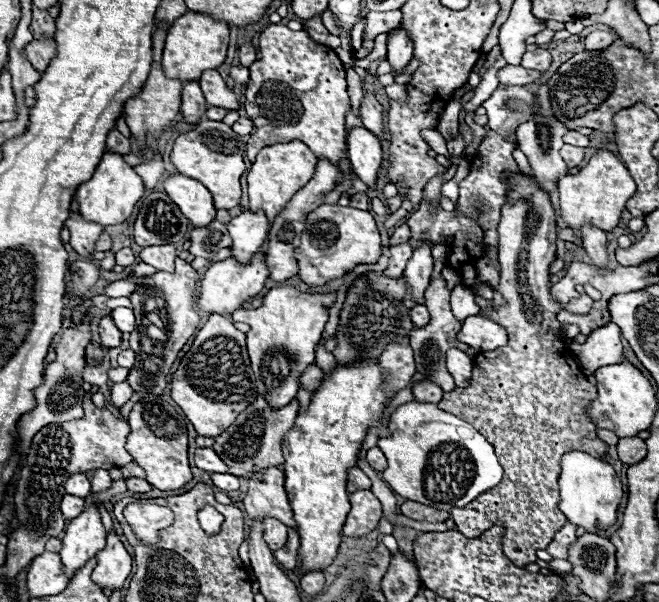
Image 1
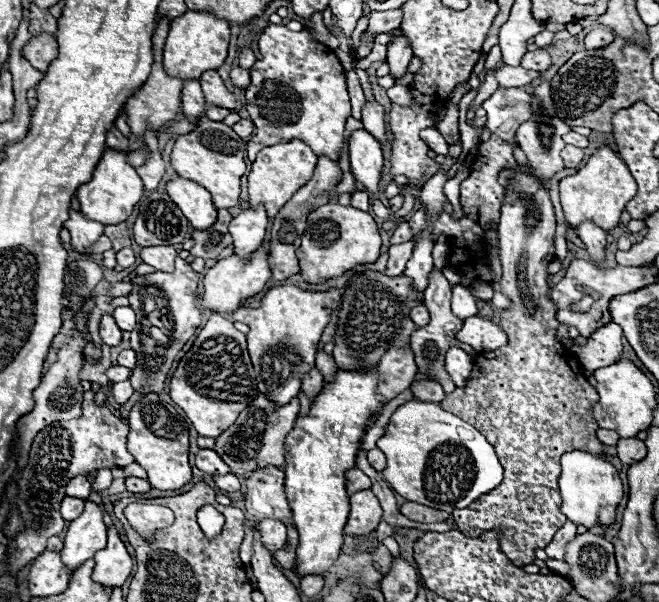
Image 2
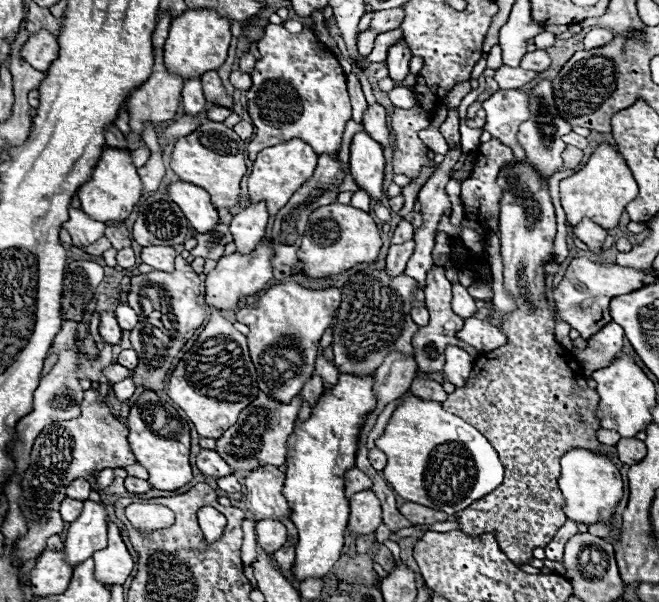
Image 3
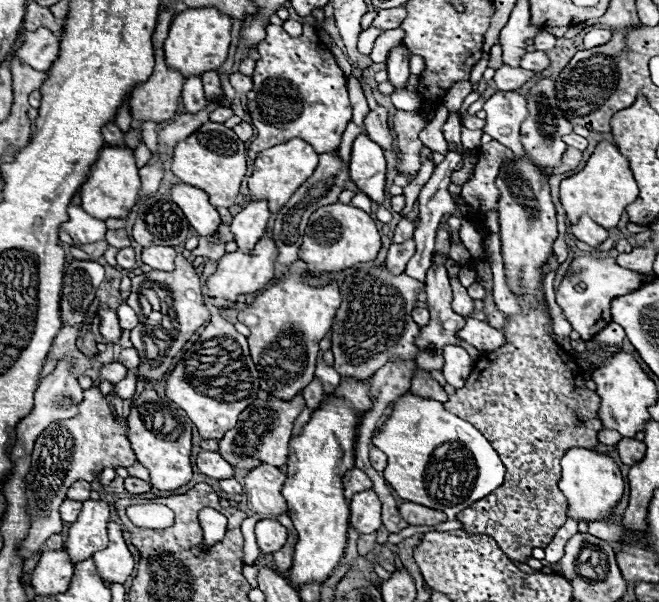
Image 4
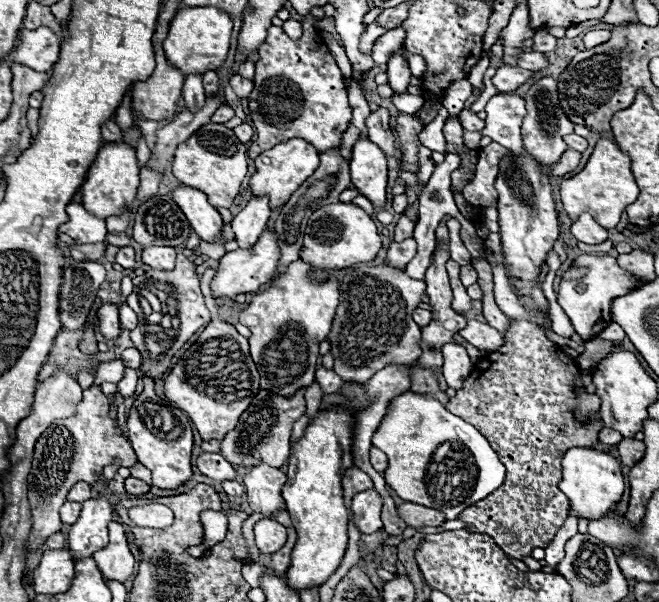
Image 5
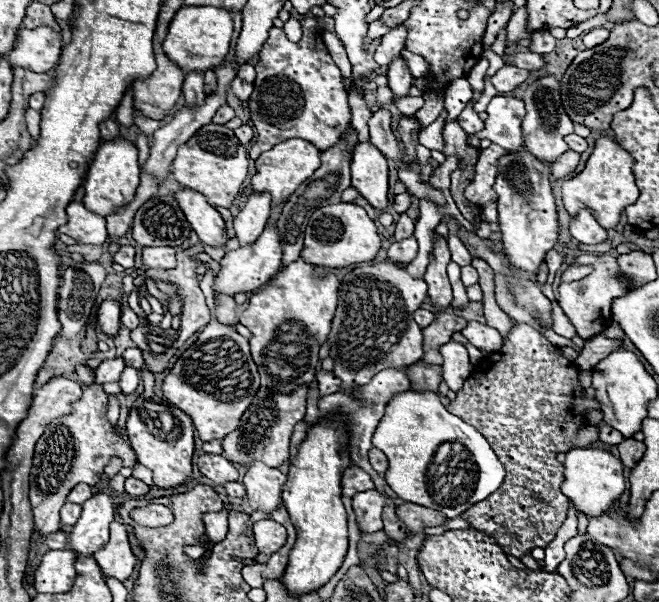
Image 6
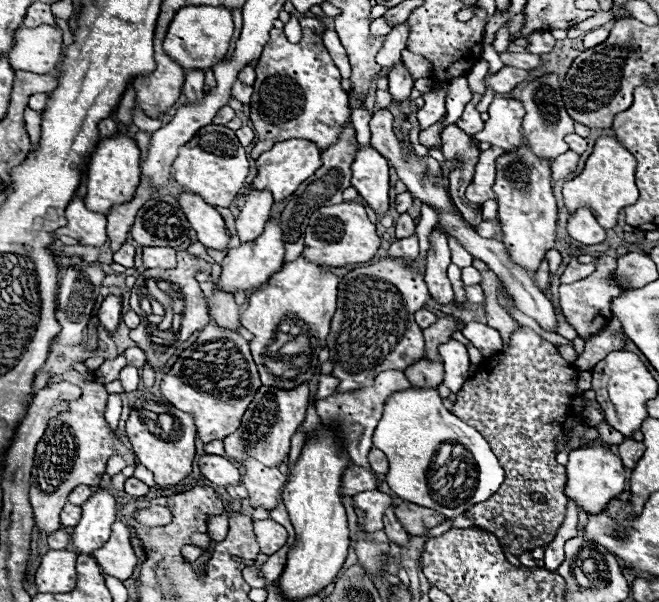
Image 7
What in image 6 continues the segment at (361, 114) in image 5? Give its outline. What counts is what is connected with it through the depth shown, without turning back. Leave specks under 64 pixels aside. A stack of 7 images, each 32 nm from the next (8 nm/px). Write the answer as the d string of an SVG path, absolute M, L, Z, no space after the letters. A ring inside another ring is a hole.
M352 84L352 88L350 88L348 94L350 94L350 108L352 108L352 122L350 124L358 130L358 140L366 142L368 140L368 126L366 126L366 122L372 116L372 112L366 106L364 96L360 92L356 92L354 84Z

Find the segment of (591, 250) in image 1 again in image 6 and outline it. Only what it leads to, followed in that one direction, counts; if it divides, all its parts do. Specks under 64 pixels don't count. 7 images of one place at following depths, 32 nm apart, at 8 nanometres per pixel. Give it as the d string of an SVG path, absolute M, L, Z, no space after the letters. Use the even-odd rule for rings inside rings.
M582 210L576 218L572 218L570 234L582 244L600 244L606 240L606 230L594 220L588 210Z

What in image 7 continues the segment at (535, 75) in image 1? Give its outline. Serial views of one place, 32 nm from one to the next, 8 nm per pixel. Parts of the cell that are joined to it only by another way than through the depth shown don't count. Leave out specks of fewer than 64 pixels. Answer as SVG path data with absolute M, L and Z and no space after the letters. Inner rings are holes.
M504 66L502 70L498 70L496 74L492 76L486 76L484 84L492 86L498 94L506 94L506 92L512 92L520 82L524 82L528 76L526 70L520 70L520 68L512 68L512 66Z

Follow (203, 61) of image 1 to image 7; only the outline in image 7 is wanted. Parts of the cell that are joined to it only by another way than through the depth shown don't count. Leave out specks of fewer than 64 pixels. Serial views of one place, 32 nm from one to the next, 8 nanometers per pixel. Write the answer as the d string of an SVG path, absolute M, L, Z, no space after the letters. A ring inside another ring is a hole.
M184 6L176 12L174 20L170 22L170 28L168 28L168 34L164 40L164 52L170 58L174 58L184 70L188 70L188 68L208 70L214 64L224 60L232 32L234 32L234 22L232 22L232 12L228 8Z

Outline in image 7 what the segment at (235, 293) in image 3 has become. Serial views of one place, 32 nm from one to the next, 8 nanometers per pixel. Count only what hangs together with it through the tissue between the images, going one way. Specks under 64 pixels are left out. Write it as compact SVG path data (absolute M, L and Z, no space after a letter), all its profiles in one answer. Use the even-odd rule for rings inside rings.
M278 220L266 222L266 228L258 236L258 240L246 242L246 244L240 244L238 248L228 250L226 258L222 260L222 274L214 286L224 292L234 294L238 290L256 290L258 286L266 284L270 280L270 276L276 274L284 264L284 240L282 238L284 238L284 234L280 230Z

